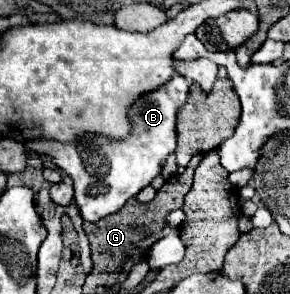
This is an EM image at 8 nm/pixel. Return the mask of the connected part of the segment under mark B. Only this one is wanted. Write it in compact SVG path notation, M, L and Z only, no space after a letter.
M174 75L156 91L140 95L128 109L132 121L130 135L124 139L108 139L104 135L80 135L72 143L52 139L26 141L26 149L50 155L52 161L66 171L74 181L74 203L84 221L100 221L116 213L140 189L148 187L154 177L162 173L168 155L176 149L176 111L186 103L188 83L184 77Z

